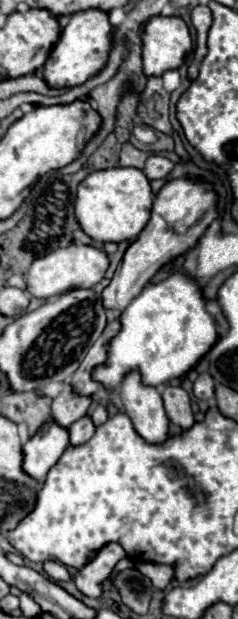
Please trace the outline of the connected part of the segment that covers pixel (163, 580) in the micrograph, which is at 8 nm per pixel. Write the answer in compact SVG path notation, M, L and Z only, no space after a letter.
M139 562L139 564L137 564L137 570L139 570L141 574L145 574L145 576L153 582L153 586L159 588L159 590L163 590L163 588L171 582L171 578L173 578L173 570L171 570L169 566L163 566L163 564Z

